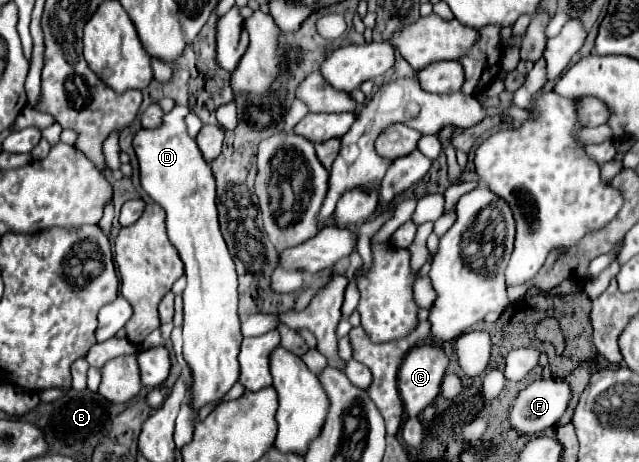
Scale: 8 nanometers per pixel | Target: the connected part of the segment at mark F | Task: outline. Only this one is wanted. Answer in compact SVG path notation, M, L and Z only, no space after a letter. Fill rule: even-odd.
M539 379L525 387L511 407L511 427L539 435L547 427L553 427L565 413L571 389L561 379Z

